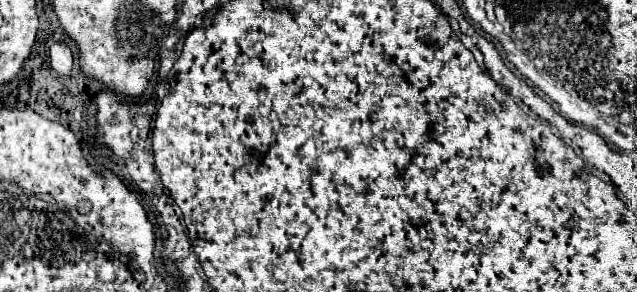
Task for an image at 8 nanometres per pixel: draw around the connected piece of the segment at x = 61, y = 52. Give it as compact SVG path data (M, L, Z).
M58 42L50 48L50 60L52 60L52 68L58 74L70 74L72 70L72 50L68 48L68 44Z

